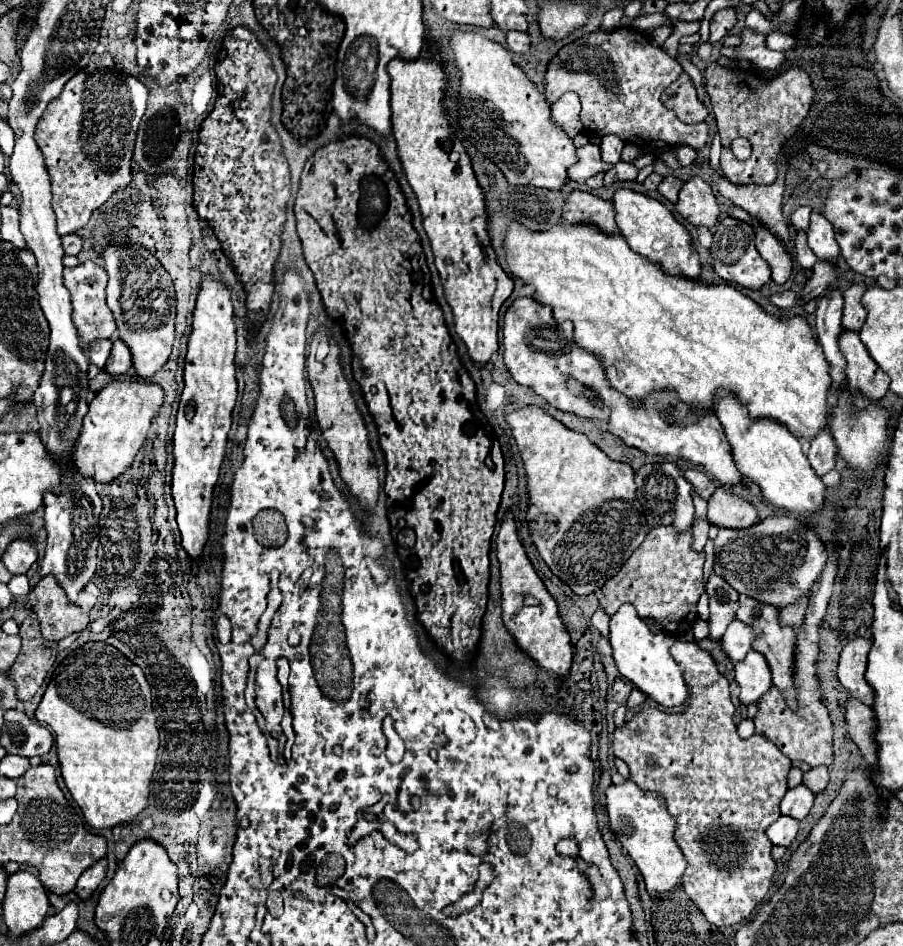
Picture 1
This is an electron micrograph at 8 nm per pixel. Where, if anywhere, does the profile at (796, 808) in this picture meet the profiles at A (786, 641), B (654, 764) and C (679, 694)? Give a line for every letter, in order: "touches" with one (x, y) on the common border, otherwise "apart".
A: apart
B: touches (780, 801)
C: apart

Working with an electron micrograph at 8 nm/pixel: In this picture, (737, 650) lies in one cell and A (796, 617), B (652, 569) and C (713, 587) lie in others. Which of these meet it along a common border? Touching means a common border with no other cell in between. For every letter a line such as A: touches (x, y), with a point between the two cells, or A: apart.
A: apart
B: apart
C: touches (726, 628)

